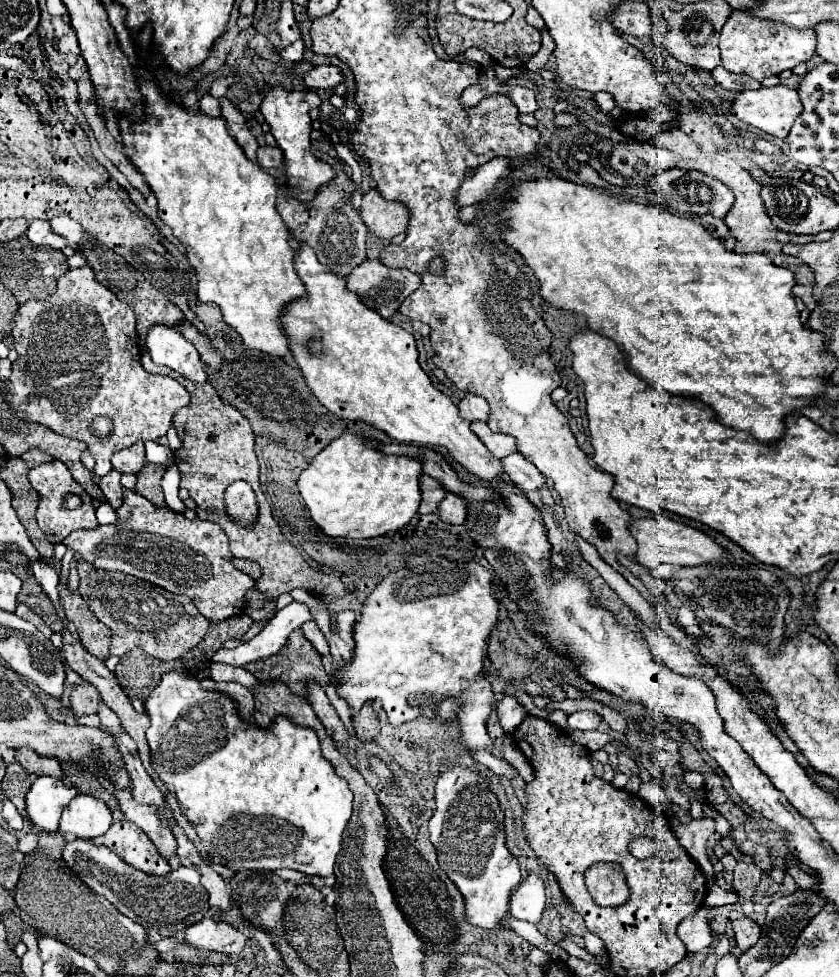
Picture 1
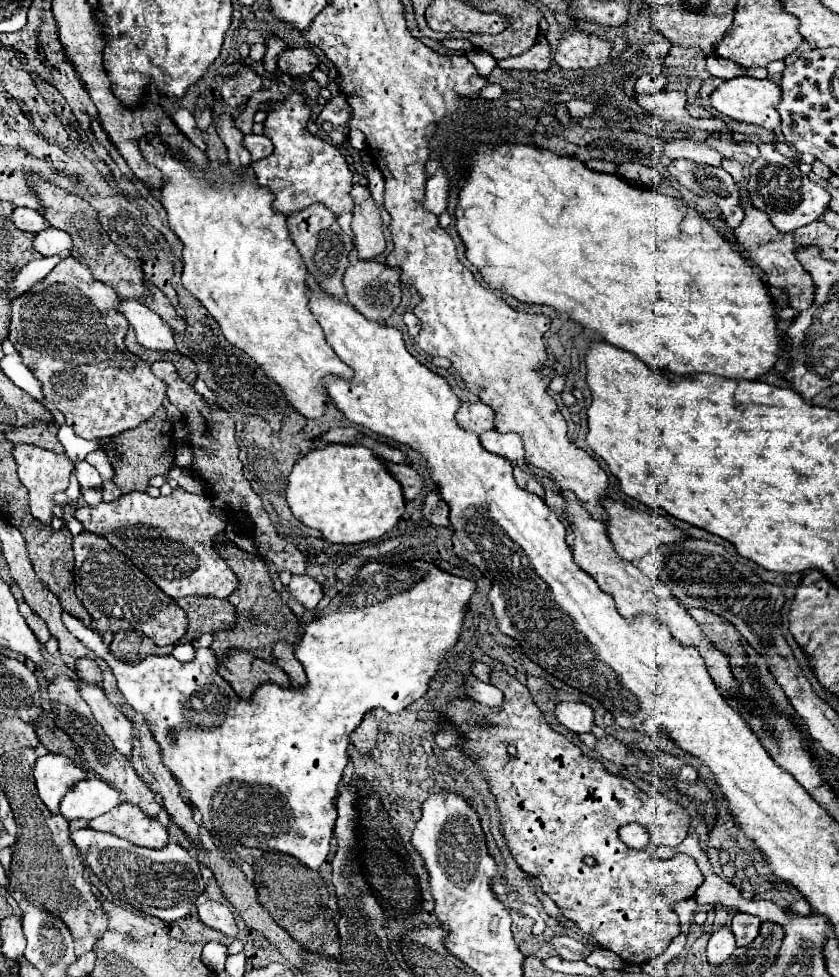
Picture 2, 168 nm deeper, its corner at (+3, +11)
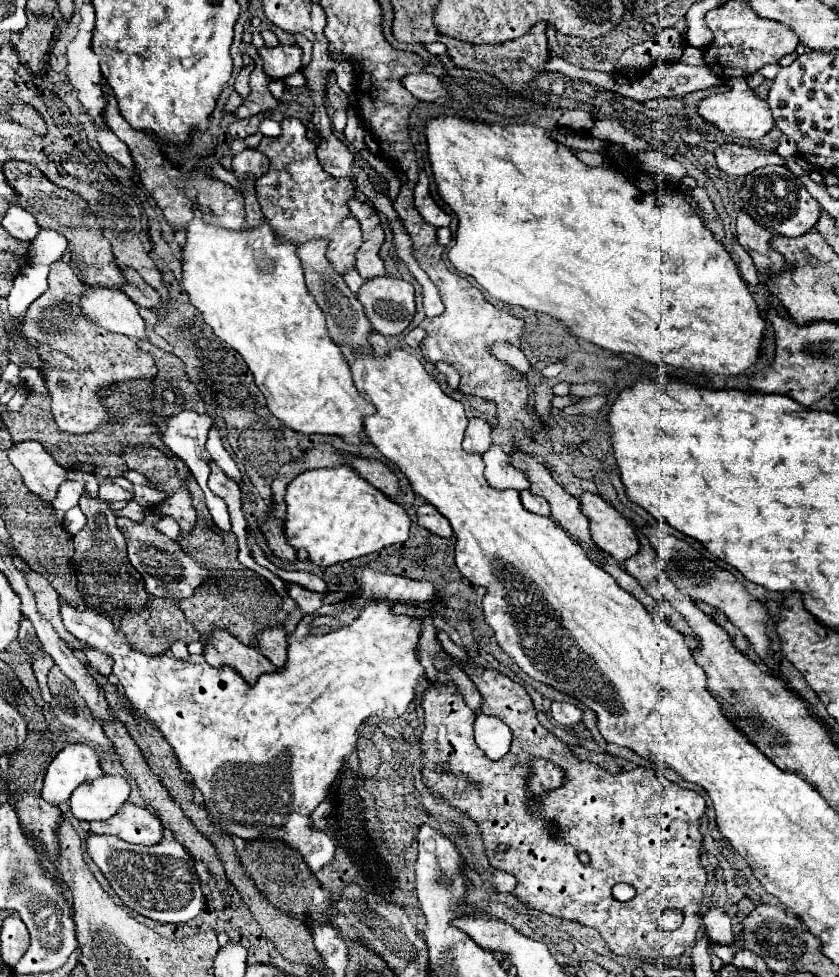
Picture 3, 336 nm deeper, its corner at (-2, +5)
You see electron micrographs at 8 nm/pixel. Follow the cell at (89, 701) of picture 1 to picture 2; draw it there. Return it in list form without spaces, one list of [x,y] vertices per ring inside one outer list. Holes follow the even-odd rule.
[[[80,658],[76,662],[76,674],[80,674],[78,678],[84,684],[100,684],[100,680],[102,680],[102,672],[100,672],[98,664],[88,660],[88,658]]]

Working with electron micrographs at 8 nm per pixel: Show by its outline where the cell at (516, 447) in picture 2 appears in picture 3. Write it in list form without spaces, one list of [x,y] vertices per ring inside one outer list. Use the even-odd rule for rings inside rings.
[[[491,446],[485,456],[485,478],[487,482],[495,488],[495,490],[527,490],[529,482],[525,480],[525,476],[521,476],[521,472],[517,472],[517,468],[513,468],[509,464],[507,452],[503,452],[499,446]]]

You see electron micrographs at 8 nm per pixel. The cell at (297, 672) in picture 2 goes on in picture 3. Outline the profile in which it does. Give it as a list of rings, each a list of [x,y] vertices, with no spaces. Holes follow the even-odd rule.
[[[281,626],[277,628],[263,628],[255,634],[257,648],[263,656],[267,656],[277,668],[287,662],[287,634]]]

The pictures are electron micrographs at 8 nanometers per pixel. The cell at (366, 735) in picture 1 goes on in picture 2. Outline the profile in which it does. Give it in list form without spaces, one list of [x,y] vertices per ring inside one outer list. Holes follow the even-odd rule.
[[[368,712],[362,718],[360,726],[350,734],[350,740],[352,740],[352,744],[356,746],[358,752],[370,754],[370,750],[376,746],[376,736],[378,736],[378,722],[376,722],[374,714]]]

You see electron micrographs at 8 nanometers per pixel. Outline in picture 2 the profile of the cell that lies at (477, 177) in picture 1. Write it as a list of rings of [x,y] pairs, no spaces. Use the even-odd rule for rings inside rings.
[[[430,160],[428,166],[428,182],[426,182],[426,200],[424,206],[432,210],[434,214],[440,214],[448,206],[448,194],[450,194],[450,176],[448,170],[438,160]]]

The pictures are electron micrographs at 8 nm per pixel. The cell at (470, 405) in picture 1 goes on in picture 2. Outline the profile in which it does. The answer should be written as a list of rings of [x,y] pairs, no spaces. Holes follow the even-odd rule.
[[[462,402],[462,406],[456,412],[456,420],[466,430],[472,430],[476,434],[482,434],[484,430],[494,428],[494,412],[484,402]]]

